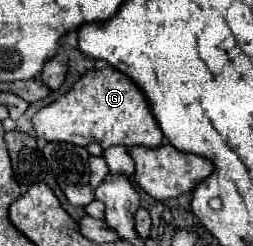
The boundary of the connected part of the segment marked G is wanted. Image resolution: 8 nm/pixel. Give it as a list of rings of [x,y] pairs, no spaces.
[[[107,66],[103,70],[85,72],[73,88],[59,96],[55,102],[47,104],[31,118],[33,130],[45,142],[67,142],[75,146],[87,146],[97,142],[101,148],[115,144],[121,146],[159,146],[163,144],[163,134],[155,122],[149,104],[141,90],[131,78],[119,70]]]

